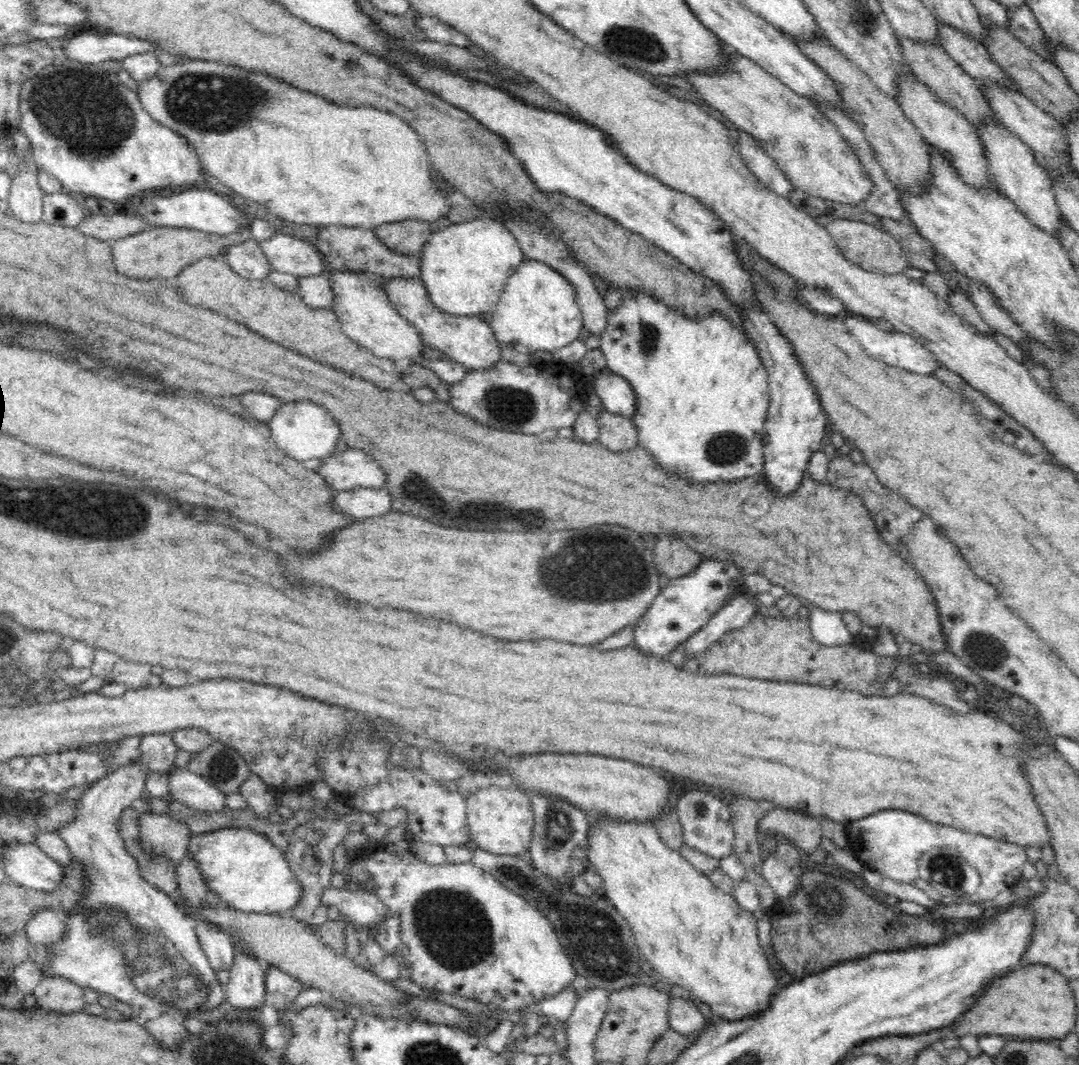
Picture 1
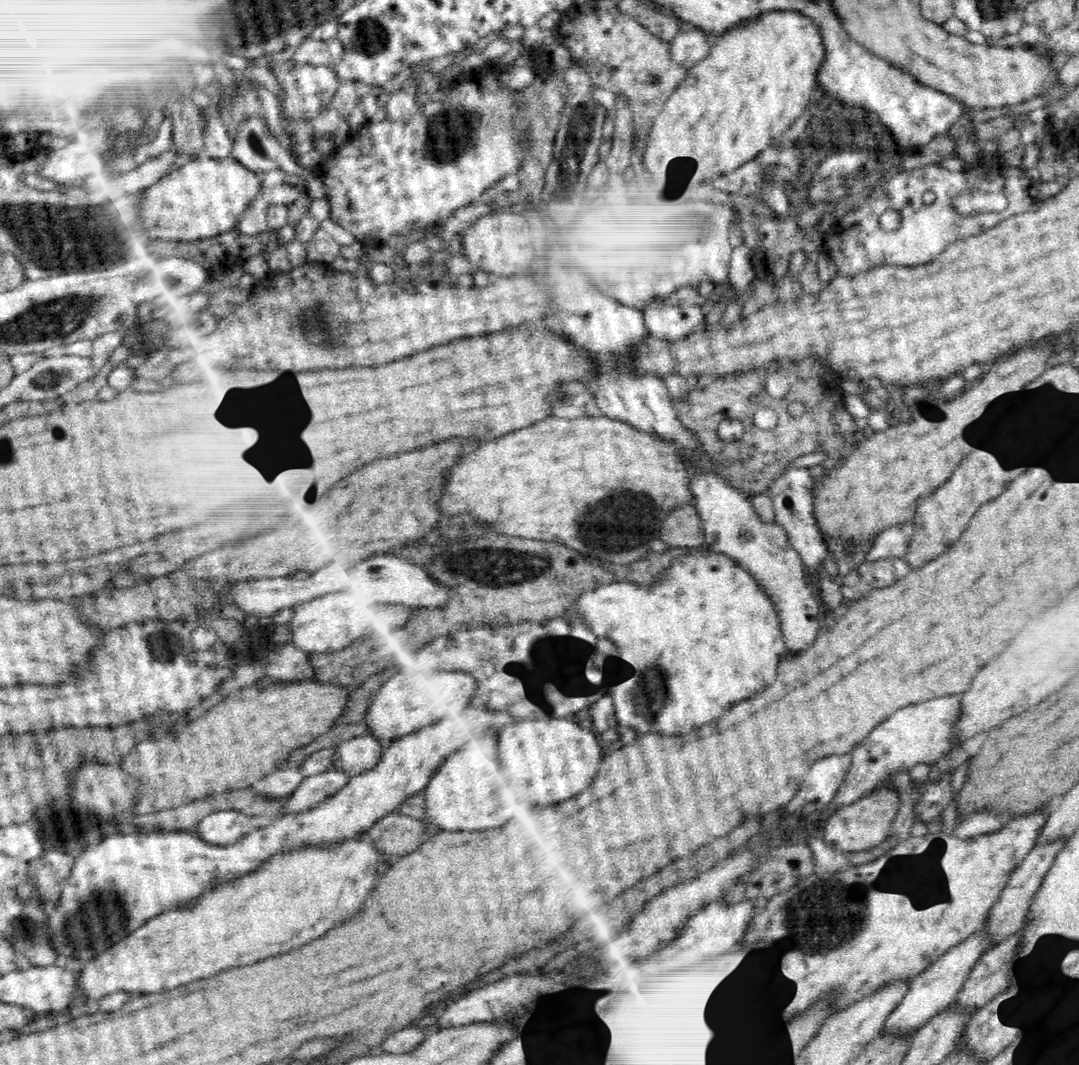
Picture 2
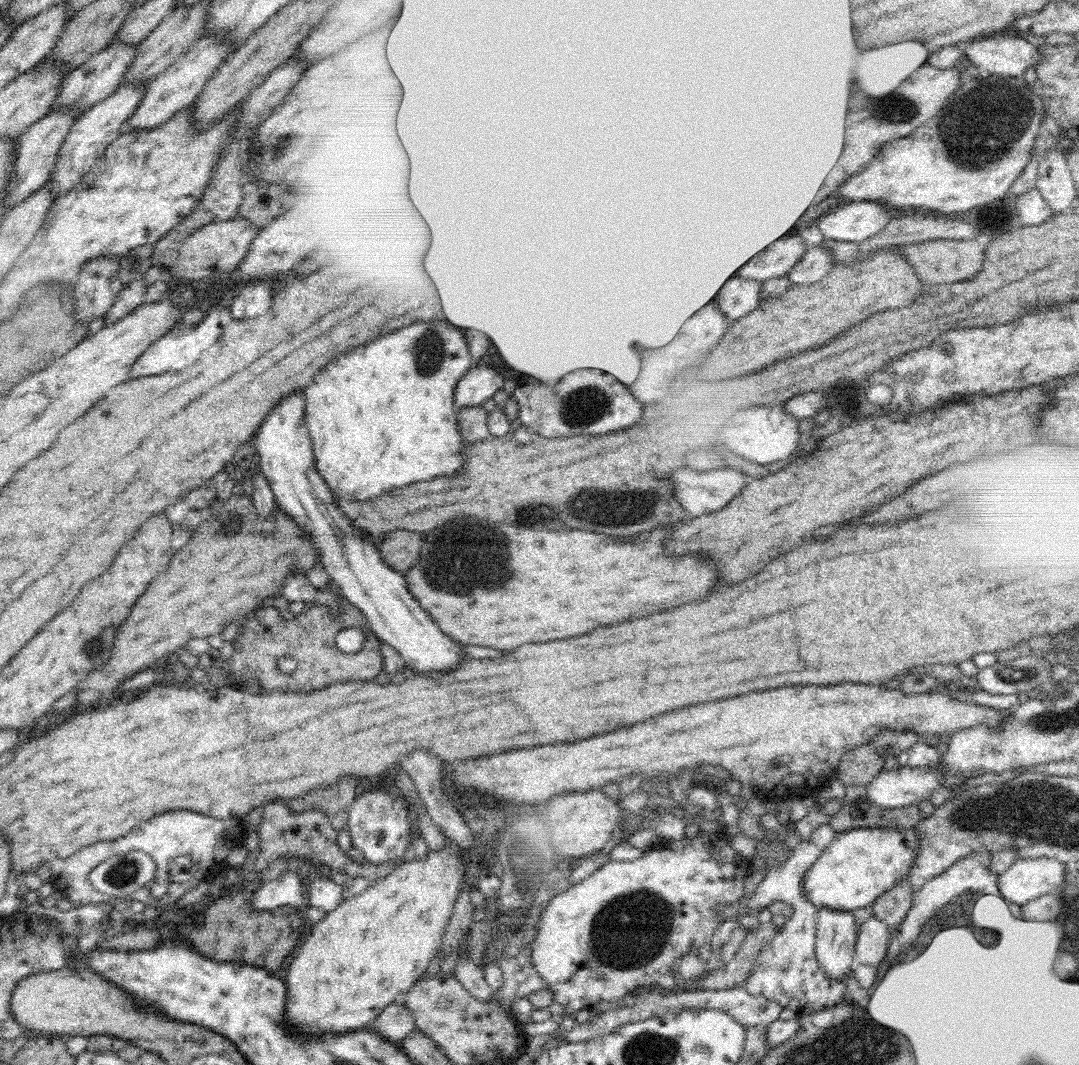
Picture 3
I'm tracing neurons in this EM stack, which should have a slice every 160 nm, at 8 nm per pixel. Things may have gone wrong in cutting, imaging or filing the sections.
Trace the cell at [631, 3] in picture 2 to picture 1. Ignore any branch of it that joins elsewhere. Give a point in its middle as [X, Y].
[672, 1045]

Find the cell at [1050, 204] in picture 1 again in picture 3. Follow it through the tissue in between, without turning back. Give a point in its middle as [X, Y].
[97, 128]

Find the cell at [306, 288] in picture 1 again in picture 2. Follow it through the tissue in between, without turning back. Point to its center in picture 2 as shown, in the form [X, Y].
[352, 757]

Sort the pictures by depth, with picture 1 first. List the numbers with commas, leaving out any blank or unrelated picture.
1, 3, 2

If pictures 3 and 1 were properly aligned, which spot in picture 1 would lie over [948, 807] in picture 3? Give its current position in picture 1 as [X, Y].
[130, 807]

